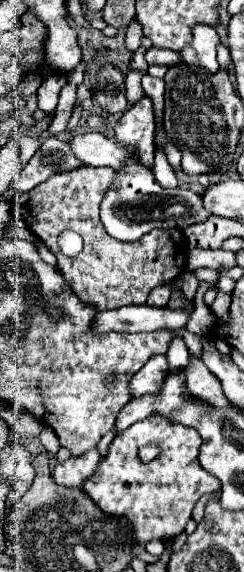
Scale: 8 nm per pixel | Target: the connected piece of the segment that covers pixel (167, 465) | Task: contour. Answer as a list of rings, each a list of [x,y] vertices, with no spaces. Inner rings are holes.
[[[153,414],[115,436],[109,454],[99,462],[93,478],[85,482],[85,492],[105,514],[123,516],[135,530],[139,546],[147,546],[149,540],[169,542],[185,532],[197,500],[221,488],[219,480],[199,466],[199,446],[201,436],[195,428]],[[149,444],[157,444],[161,452],[151,462],[141,462],[139,448]]]

